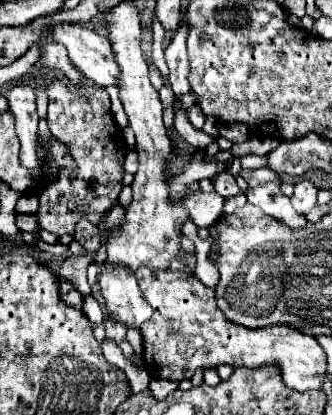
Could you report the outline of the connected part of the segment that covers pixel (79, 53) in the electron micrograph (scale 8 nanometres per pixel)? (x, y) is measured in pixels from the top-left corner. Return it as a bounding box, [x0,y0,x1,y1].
[51,24,119,88]

